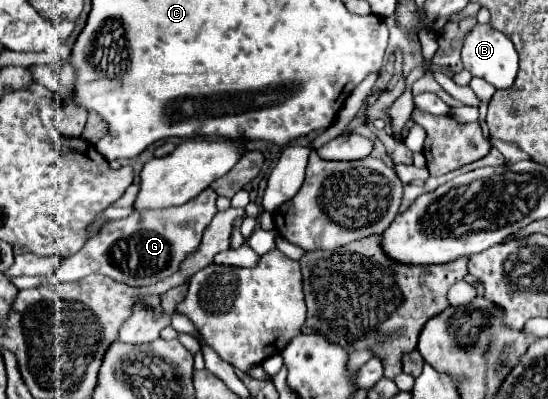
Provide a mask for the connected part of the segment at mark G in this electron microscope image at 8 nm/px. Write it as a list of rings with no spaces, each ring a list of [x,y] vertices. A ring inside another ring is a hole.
[[[208,187],[200,197],[188,201],[188,205],[168,207],[168,209],[144,209],[134,211],[132,215],[116,221],[104,221],[102,227],[90,241],[72,257],[64,259],[60,267],[46,279],[46,285],[56,281],[76,281],[90,273],[108,275],[120,283],[130,287],[146,287],[154,285],[172,273],[176,273],[182,261],[192,255],[200,241],[204,229],[210,225],[216,215],[216,193]]]

